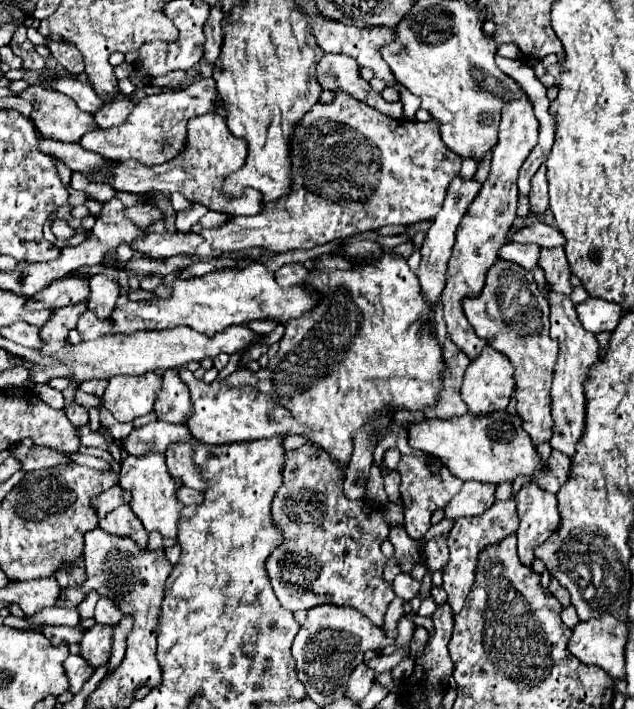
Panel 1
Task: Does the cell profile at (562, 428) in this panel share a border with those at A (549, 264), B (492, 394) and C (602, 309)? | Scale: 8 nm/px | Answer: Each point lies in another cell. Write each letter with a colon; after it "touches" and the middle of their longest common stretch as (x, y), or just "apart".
A: touches (557, 291)
B: apart
C: touches (581, 322)

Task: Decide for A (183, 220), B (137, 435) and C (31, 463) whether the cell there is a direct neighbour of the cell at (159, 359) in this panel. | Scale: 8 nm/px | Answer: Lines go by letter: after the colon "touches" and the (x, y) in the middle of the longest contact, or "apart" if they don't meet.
A: apart
B: apart
C: apart

